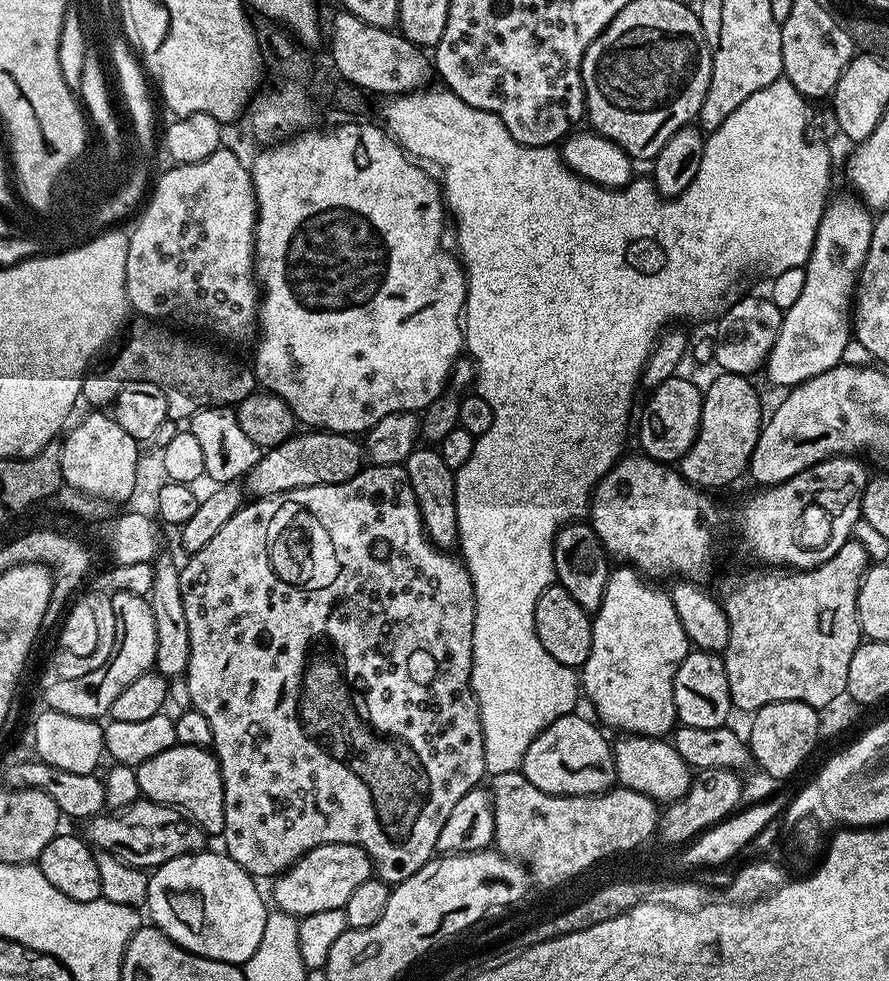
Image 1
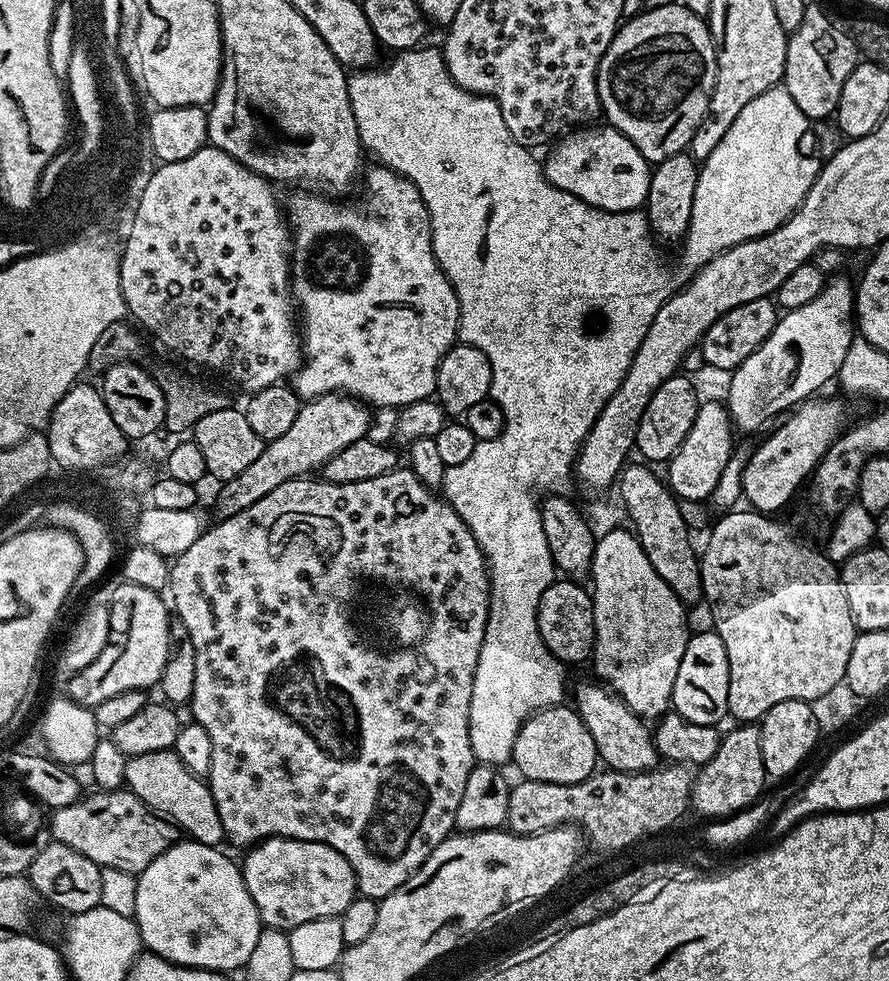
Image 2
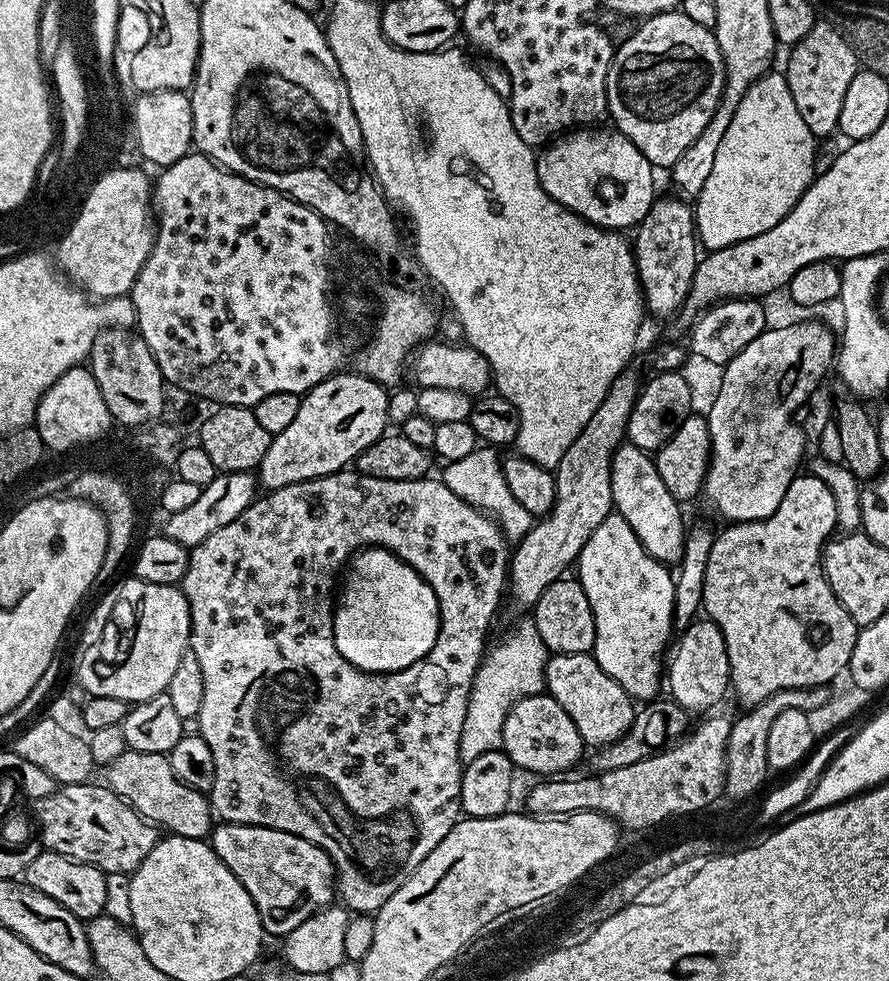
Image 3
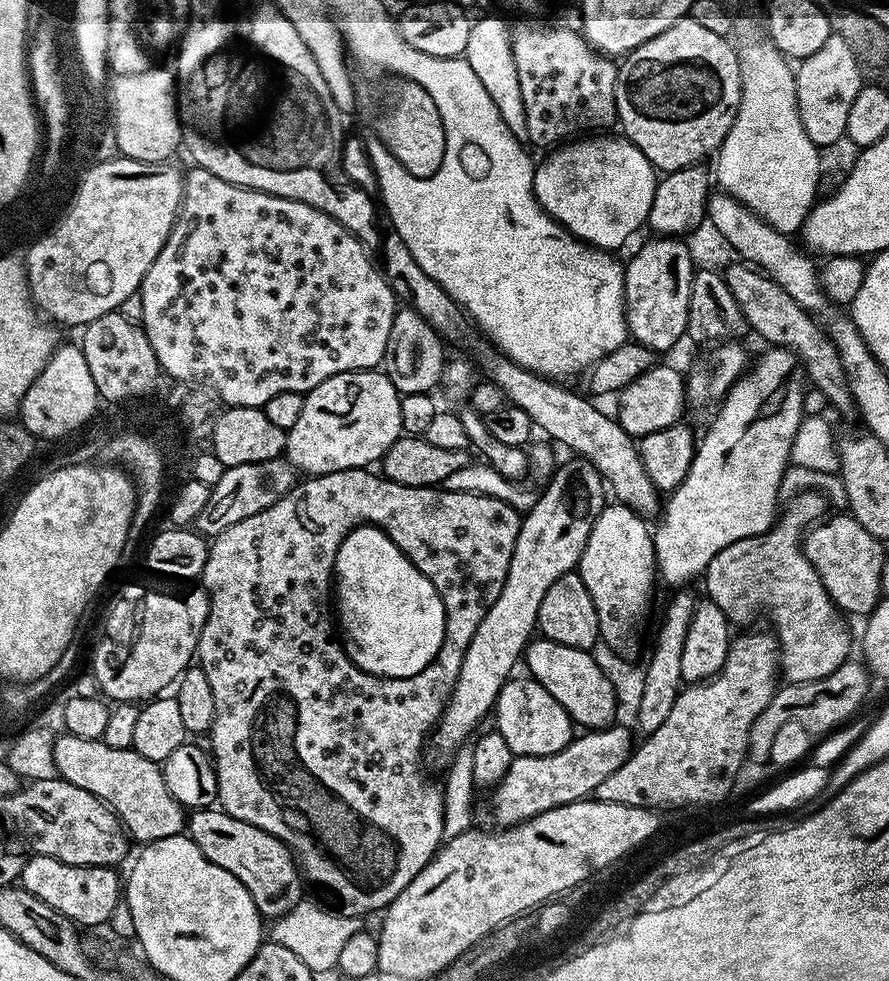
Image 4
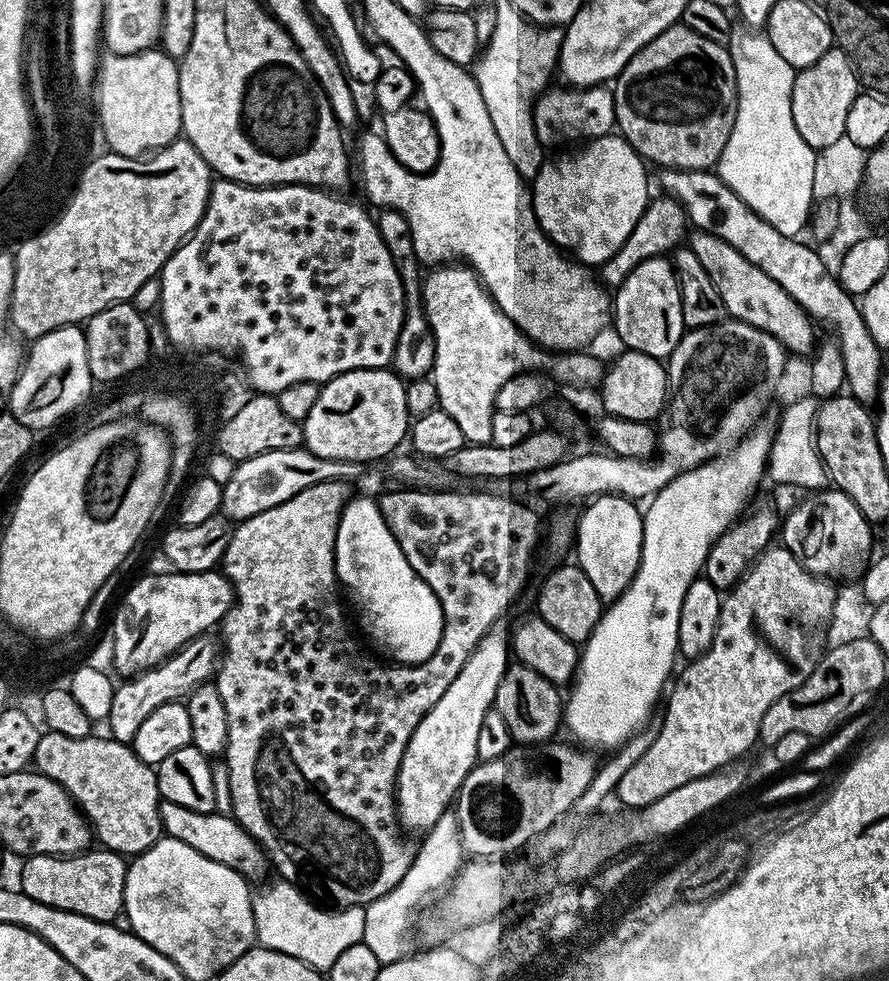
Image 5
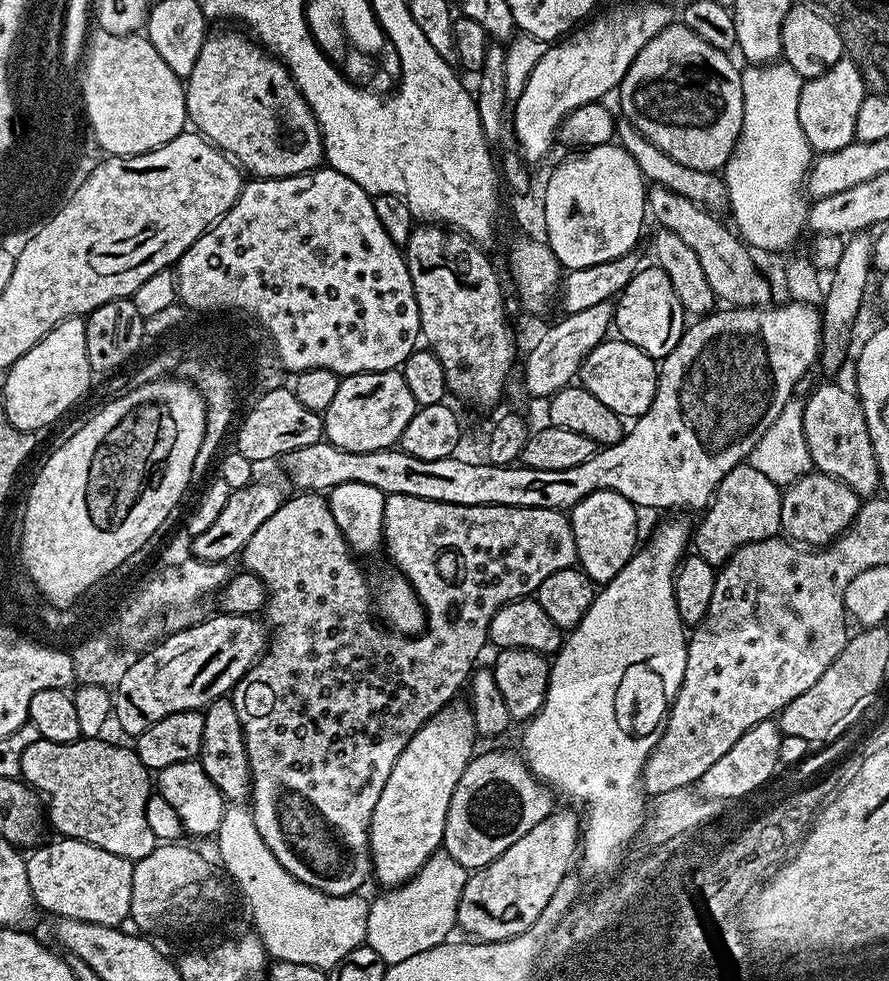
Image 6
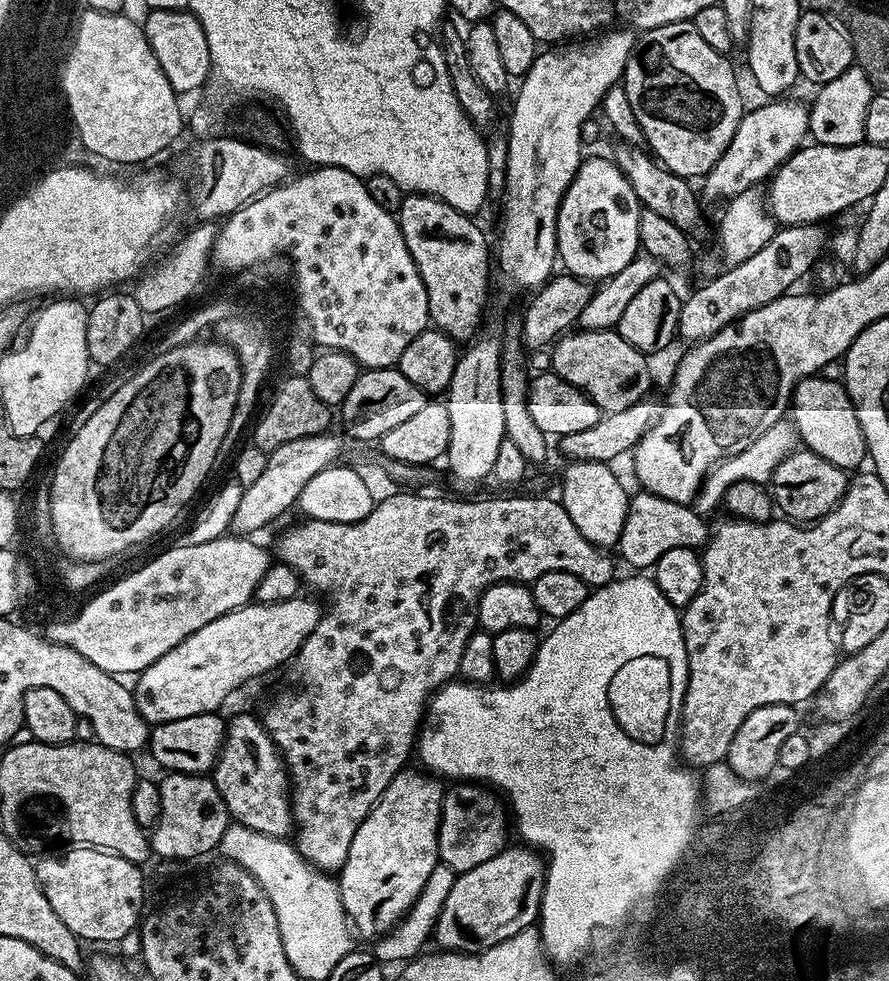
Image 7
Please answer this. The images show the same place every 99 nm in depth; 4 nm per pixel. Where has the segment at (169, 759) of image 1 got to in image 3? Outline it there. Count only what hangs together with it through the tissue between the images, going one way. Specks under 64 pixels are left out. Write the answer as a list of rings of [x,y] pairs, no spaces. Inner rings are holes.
[[[126,751],[107,765],[106,783],[123,800],[134,805],[145,820],[167,830],[173,836],[204,840],[214,827],[214,813],[205,793],[186,786],[174,774],[172,763],[163,752]]]

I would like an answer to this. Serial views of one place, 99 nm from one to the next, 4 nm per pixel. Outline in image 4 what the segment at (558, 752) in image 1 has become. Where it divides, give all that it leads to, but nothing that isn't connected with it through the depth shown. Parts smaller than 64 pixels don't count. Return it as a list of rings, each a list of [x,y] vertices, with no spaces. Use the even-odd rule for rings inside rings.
[[[527,674],[513,675],[501,686],[496,695],[495,712],[495,731],[502,734],[513,757],[556,754],[574,739],[574,725],[566,710],[562,710],[555,698]]]

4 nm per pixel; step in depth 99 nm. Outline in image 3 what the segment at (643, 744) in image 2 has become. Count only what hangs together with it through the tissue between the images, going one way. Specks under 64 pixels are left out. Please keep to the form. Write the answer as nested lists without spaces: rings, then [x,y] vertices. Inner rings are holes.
[[[557,652],[549,655],[548,665],[544,671],[544,683],[547,695],[552,696],[570,714],[570,722],[578,726],[578,734],[582,734],[585,745],[593,749],[612,744],[622,738],[630,730],[638,708],[631,696],[598,666],[595,656],[582,654],[562,654]]]

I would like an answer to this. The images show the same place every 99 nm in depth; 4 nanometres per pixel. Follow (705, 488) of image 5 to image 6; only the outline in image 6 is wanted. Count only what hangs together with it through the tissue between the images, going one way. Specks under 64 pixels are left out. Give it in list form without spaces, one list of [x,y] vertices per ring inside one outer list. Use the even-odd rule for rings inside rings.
[[[668,520],[648,540],[648,545],[641,547],[630,558],[622,570],[610,583],[603,585],[597,591],[590,610],[578,622],[575,628],[565,635],[564,643],[561,644],[559,652],[551,657],[548,669],[548,689],[546,698],[538,710],[538,714],[523,725],[524,733],[520,736],[520,748],[524,762],[528,769],[533,772],[536,779],[547,784],[553,793],[569,796],[576,804],[581,804],[588,811],[582,820],[582,858],[588,862],[599,864],[602,868],[612,868],[616,860],[620,859],[624,852],[624,844],[641,835],[641,828],[646,815],[646,793],[642,787],[644,775],[644,763],[650,758],[650,754],[656,749],[656,743],[660,740],[660,733],[664,721],[668,715],[670,702],[678,694],[682,686],[682,674],[686,674],[686,654],[688,653],[688,640],[686,639],[686,626],[680,620],[678,606],[674,598],[674,582],[676,581],[676,569],[680,567],[681,560],[686,555],[686,547],[690,544],[690,524],[684,520]]]

